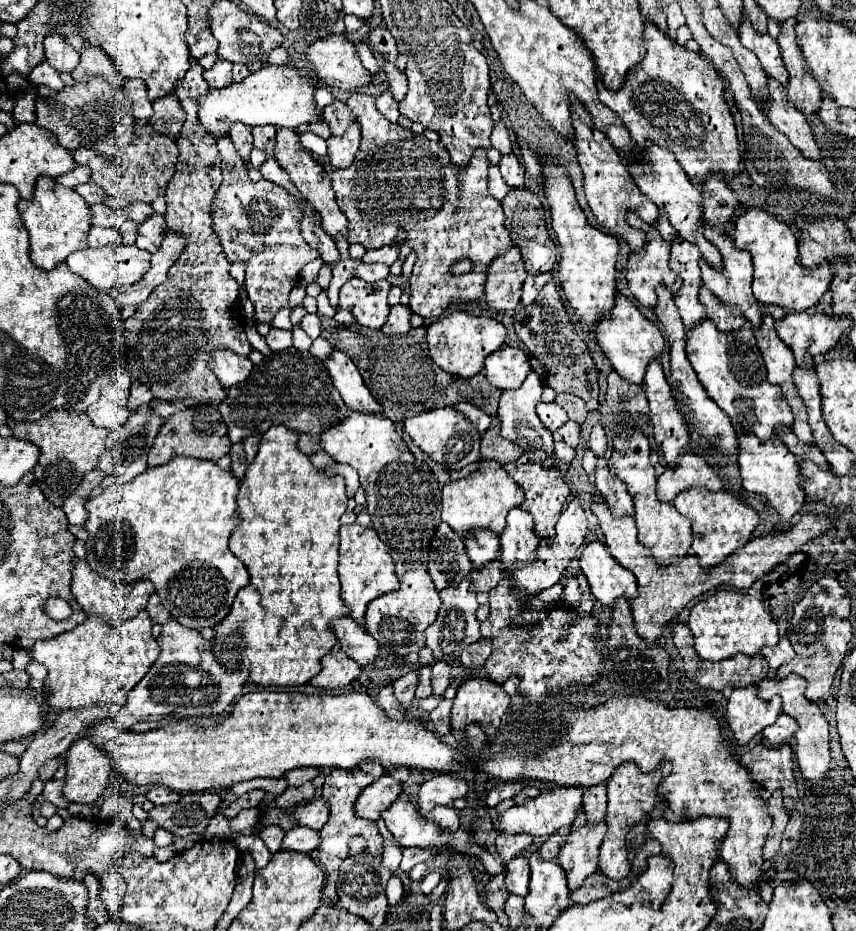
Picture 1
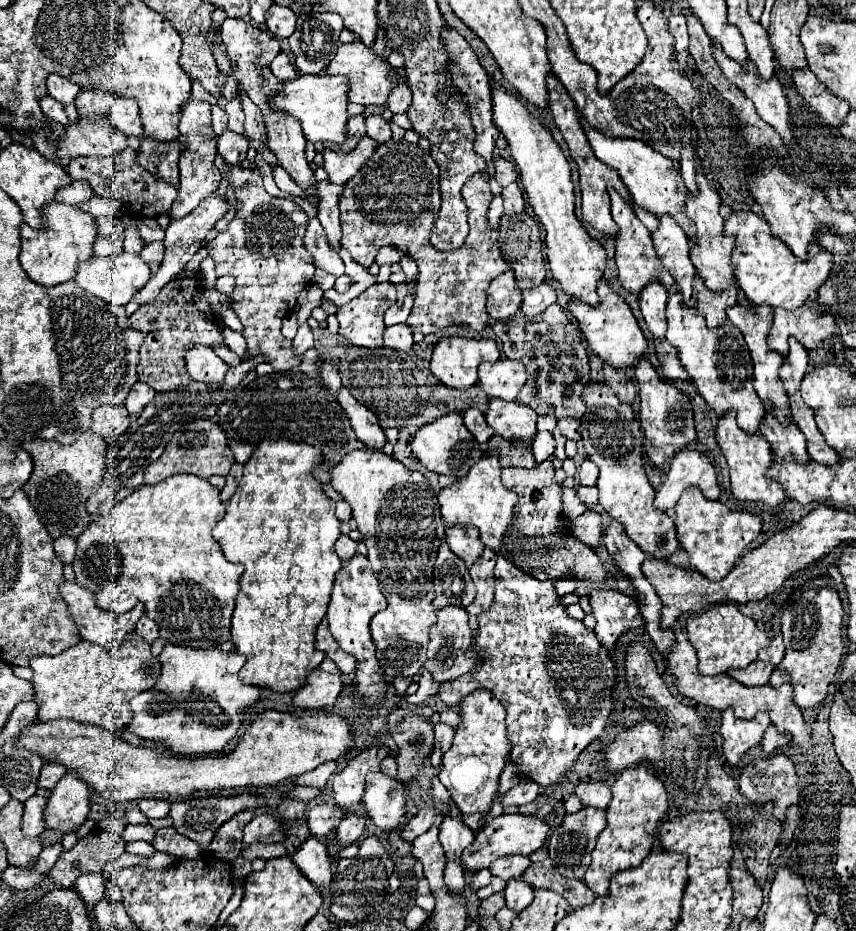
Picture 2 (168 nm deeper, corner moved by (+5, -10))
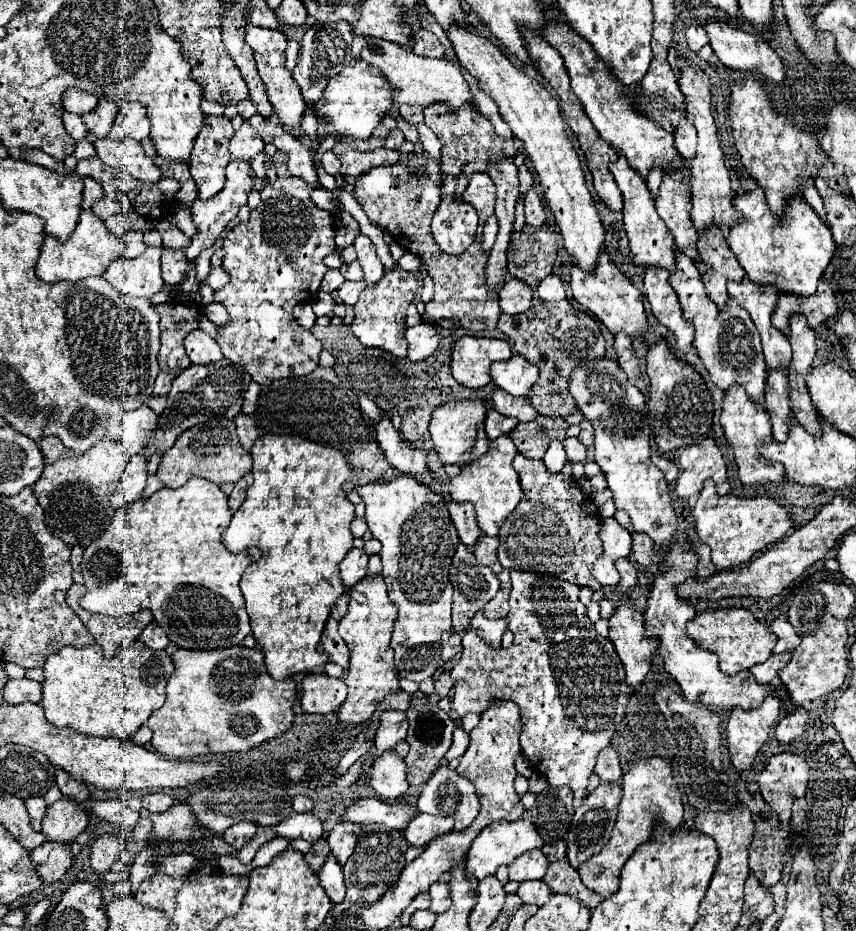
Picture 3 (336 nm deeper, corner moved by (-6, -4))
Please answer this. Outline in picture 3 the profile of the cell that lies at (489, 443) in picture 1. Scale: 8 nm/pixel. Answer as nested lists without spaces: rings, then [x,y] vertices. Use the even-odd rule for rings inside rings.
[[[537,416],[533,422],[517,424],[511,430],[511,440],[515,442],[517,450],[527,458],[543,458],[545,450],[551,440],[565,440],[567,422],[563,418],[549,418],[549,416]]]

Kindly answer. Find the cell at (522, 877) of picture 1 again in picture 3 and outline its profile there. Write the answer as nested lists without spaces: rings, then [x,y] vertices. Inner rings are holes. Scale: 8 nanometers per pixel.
[[[527,880],[519,886],[517,894],[525,904],[543,906],[543,904],[547,904],[547,900],[551,896],[551,890],[547,888],[547,884],[543,880]]]

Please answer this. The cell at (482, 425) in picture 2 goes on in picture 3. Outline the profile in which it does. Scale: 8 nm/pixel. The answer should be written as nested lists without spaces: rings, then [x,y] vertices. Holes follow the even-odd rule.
[[[489,408],[487,410],[487,418],[485,418],[485,432],[489,436],[489,440],[495,440],[503,434],[509,434],[513,428],[517,426],[515,418],[507,418],[503,414],[499,414],[497,410]]]

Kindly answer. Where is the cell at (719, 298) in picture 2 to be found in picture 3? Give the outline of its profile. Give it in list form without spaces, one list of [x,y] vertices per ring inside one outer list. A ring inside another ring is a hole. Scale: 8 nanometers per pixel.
[[[719,228],[707,230],[699,244],[699,256],[705,264],[703,284],[707,288],[707,296],[711,302],[715,302],[719,308],[723,308],[729,300],[727,294],[727,282],[743,282],[745,272],[735,260],[735,254],[731,248],[727,248],[727,240]]]

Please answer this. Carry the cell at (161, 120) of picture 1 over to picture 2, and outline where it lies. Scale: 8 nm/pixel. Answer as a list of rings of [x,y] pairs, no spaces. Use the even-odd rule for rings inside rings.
[[[142,138],[142,146],[138,152],[138,164],[146,168],[150,174],[162,178],[164,182],[178,188],[178,142],[152,142]]]

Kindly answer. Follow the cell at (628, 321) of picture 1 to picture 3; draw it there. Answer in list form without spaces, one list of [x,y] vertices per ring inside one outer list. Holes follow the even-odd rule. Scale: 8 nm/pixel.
[[[601,252],[599,260],[597,260],[597,270],[585,272],[573,266],[571,270],[571,290],[573,290],[573,298],[585,306],[589,312],[593,312],[611,334],[617,332],[625,332],[627,336],[631,336],[631,340],[635,340],[637,336],[645,336],[647,332],[647,316],[643,310],[643,294],[615,268],[615,264],[611,262],[607,252]]]

